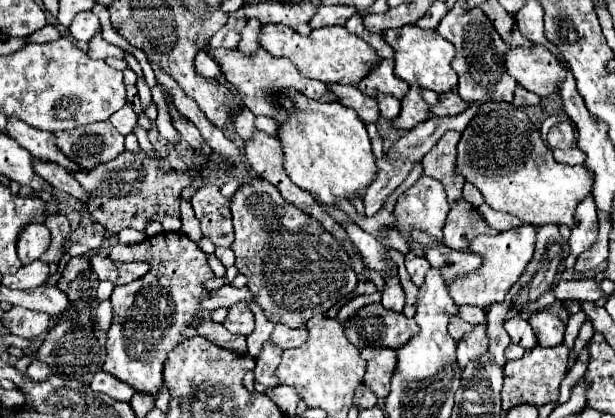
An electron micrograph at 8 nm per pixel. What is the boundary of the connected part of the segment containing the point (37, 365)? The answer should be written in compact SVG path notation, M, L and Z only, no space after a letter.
M32 360L30 366L28 366L28 376L32 380L40 380L40 378L48 378L50 376L50 370L48 370L48 364L42 362L42 360Z

